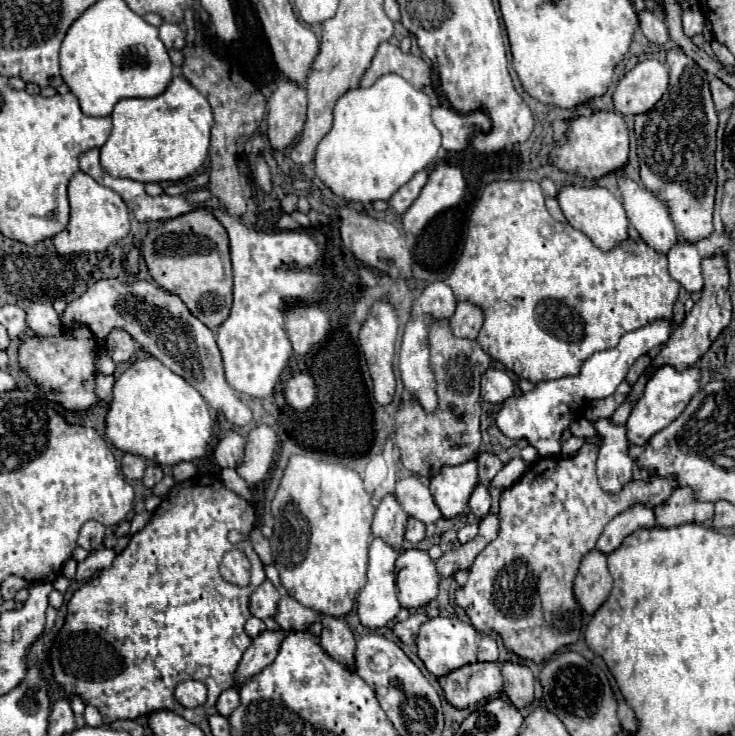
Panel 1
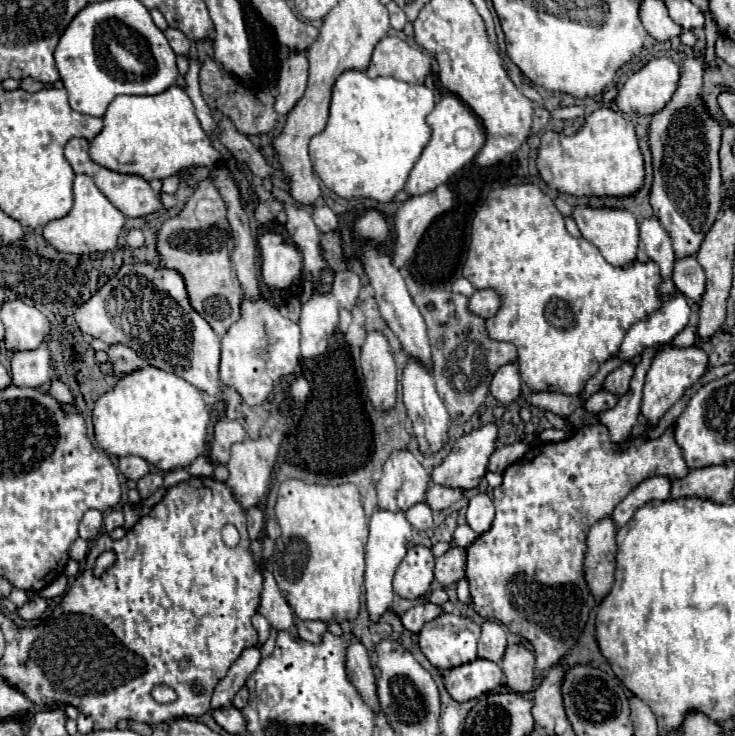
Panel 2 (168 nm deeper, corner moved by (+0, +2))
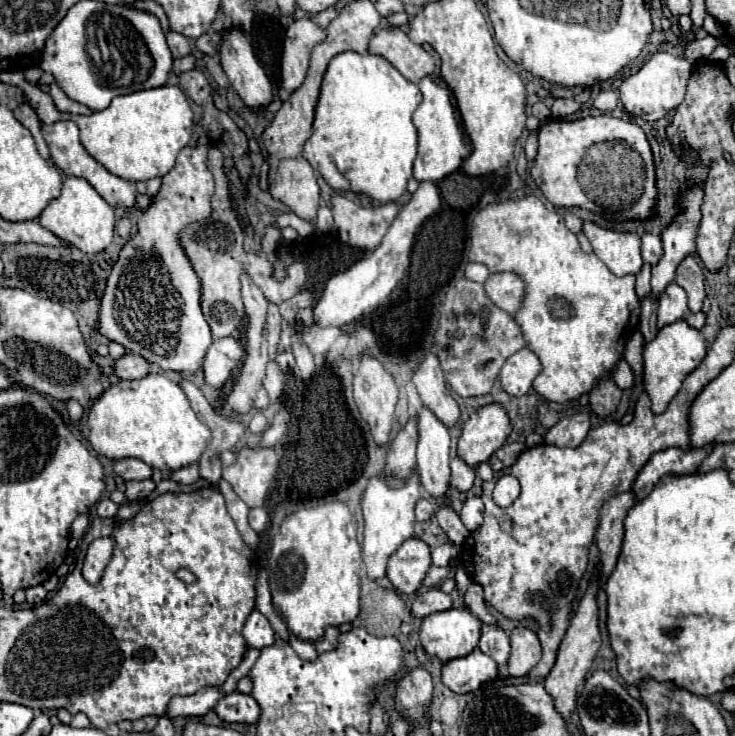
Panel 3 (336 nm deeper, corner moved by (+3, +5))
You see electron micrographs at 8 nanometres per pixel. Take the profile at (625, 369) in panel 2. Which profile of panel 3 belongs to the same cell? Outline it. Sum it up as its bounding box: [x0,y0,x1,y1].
[589,377,621,417]

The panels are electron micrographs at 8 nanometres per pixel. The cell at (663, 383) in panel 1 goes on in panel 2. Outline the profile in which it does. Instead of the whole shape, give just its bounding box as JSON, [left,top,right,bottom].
[640,344,708,426]

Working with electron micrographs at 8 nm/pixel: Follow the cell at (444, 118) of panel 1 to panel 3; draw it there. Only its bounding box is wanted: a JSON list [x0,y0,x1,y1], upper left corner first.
[413,77,469,183]

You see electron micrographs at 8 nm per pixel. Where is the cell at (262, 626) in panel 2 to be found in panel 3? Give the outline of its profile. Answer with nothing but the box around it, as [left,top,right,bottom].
[243,609,275,649]

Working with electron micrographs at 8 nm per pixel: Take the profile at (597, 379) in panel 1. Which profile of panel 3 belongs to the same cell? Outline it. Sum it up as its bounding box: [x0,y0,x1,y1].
[657,281,687,327]

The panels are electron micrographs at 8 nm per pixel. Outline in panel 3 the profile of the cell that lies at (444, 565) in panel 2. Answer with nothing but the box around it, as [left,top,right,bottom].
[423,567,449,587]

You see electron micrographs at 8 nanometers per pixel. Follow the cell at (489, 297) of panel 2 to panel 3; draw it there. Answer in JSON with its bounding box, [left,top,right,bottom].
[485,273,525,313]

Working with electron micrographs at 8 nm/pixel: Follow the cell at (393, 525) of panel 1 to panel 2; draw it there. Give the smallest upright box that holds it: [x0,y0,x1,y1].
[376,450,430,512]

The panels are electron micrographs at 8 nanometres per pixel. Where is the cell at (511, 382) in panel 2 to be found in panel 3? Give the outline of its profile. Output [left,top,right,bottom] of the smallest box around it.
[501,349,541,395]

